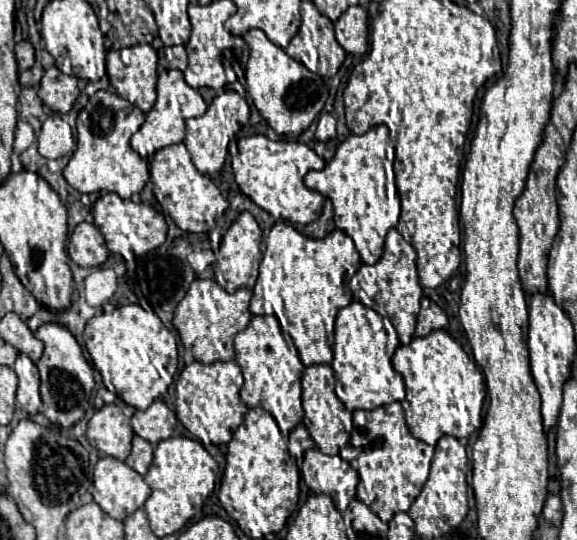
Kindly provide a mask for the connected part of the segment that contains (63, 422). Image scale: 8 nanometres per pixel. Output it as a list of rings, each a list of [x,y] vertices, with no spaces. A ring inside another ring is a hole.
[[[42,325],[34,333],[44,343],[44,355],[38,361],[40,371],[40,397],[42,397],[42,413],[48,417],[52,425],[62,429],[70,429],[86,415],[90,407],[90,393],[94,387],[94,371],[82,355],[80,345],[74,335],[64,325]]]

